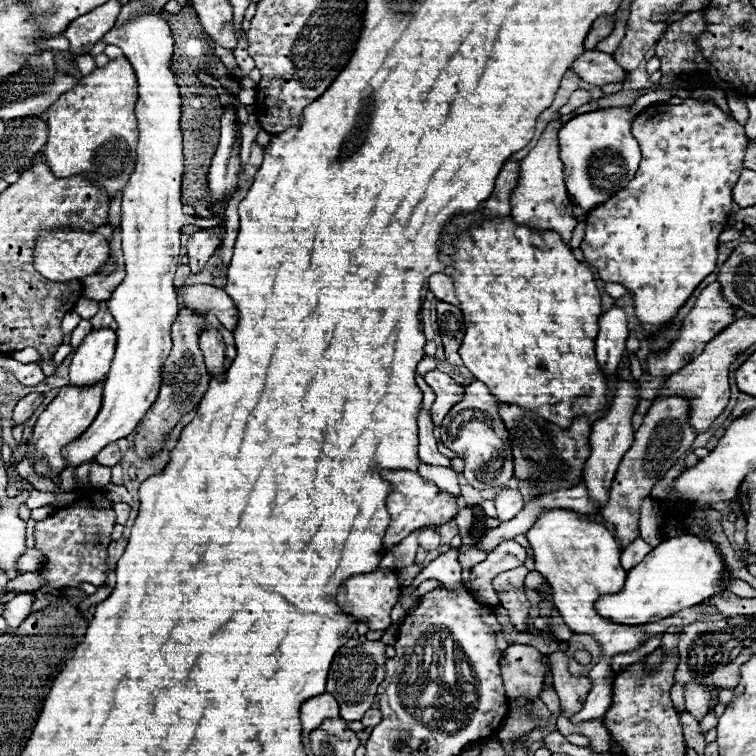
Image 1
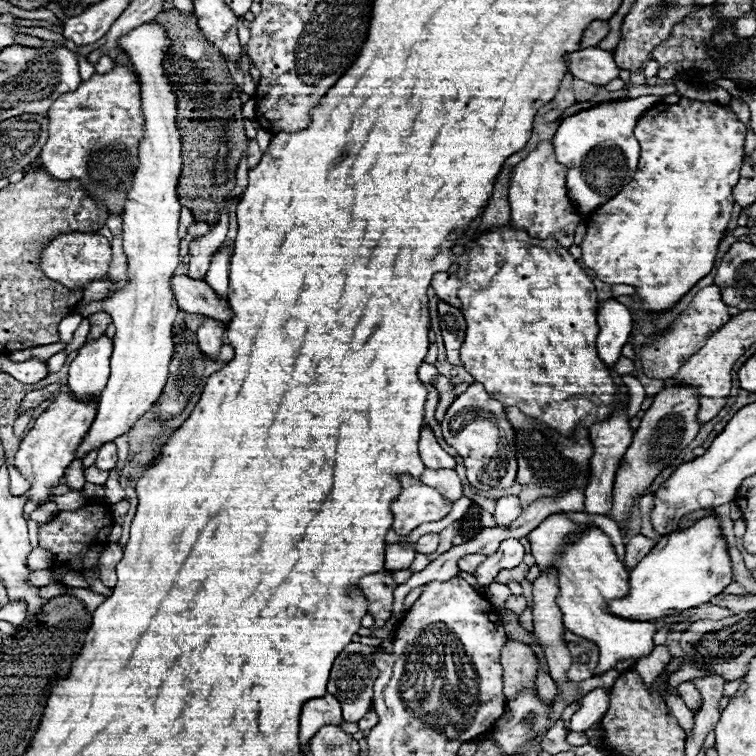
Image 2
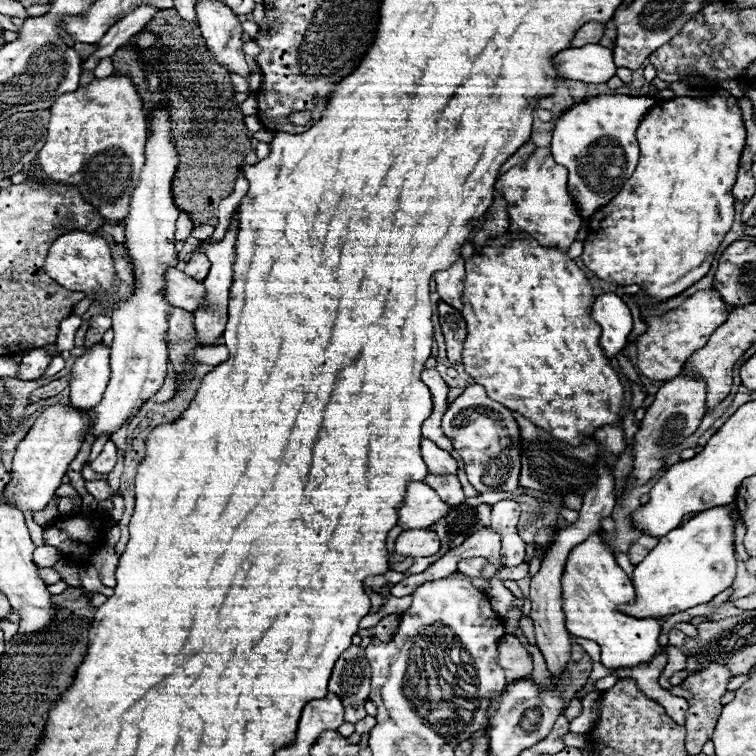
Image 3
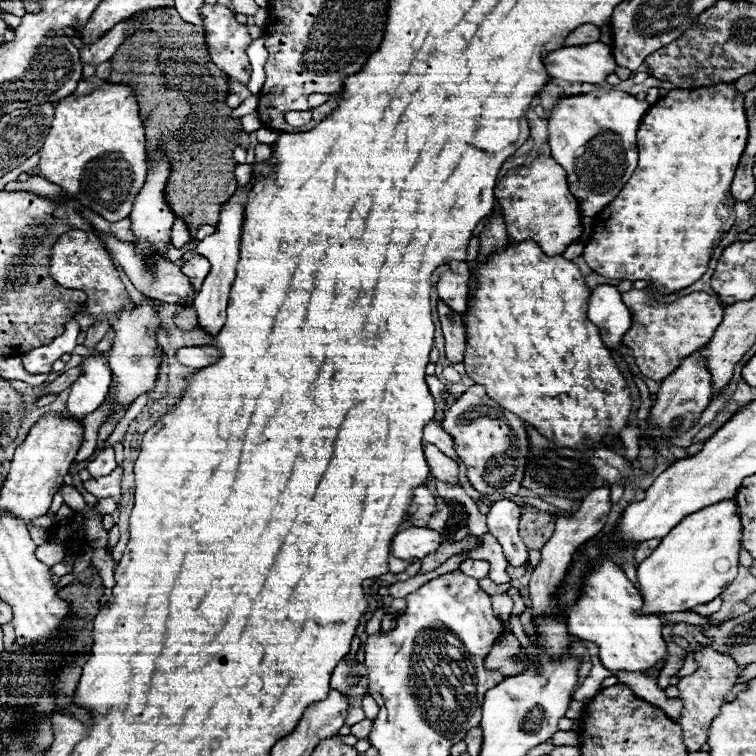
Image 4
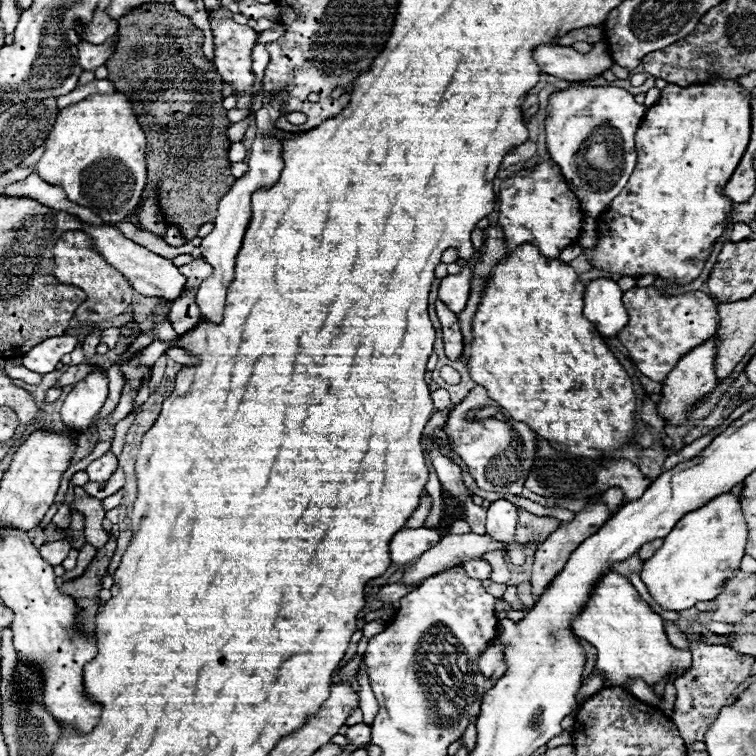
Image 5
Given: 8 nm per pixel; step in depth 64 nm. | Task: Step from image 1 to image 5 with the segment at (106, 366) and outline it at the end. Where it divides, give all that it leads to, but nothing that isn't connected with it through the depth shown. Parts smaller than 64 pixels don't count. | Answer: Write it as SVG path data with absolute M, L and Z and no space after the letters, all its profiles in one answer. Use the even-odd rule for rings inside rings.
M104 368L92 370L84 380L76 382L72 392L66 396L64 406L60 410L62 422L78 432L86 434L94 416L102 408L108 396L108 376Z

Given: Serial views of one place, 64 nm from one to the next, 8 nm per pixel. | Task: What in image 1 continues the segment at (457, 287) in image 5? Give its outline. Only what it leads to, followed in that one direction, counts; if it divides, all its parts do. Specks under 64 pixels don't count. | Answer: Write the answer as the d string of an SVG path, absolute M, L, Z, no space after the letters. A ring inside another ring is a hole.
M432 274L430 282L430 292L440 300L440 302L448 302L448 304L454 304L458 306L458 298L454 294L454 282L450 276L446 274Z

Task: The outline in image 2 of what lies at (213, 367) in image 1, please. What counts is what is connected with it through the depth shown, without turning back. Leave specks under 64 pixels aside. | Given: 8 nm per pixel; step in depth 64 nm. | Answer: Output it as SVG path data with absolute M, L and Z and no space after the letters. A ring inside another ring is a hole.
M206 320L202 322L202 326L196 332L196 340L200 350L208 356L208 358L216 358L220 354L222 348L222 336L224 336L224 324L218 320Z

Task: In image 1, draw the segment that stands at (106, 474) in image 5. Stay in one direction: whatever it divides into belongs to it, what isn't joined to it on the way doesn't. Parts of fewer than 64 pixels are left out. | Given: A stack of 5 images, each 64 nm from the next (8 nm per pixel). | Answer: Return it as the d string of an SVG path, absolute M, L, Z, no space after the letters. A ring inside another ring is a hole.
M116 442L108 444L106 448L102 448L102 452L96 456L96 462L98 462L98 464L110 466L110 468L116 466L120 460L122 460L122 452L120 452L120 448L118 448Z

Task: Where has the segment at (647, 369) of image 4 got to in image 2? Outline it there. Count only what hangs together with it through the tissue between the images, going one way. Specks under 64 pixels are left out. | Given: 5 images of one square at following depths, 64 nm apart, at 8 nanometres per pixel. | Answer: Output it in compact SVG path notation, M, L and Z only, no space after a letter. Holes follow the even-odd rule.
M716 284L702 288L702 290L696 294L696 298L690 302L688 310L674 320L672 328L670 328L668 332L664 332L662 336L654 338L654 342L650 342L650 344L646 344L646 346L642 348L640 358L642 358L642 370L644 370L644 374L646 374L648 378L658 378L658 380L668 380L668 378L672 378L672 376L680 370L680 366L684 364L684 360L688 360L688 356L696 354L696 352L706 344L706 340L708 340L718 328L722 328L730 318L732 318L730 306L726 306L726 304L722 302L720 288L716 288Z

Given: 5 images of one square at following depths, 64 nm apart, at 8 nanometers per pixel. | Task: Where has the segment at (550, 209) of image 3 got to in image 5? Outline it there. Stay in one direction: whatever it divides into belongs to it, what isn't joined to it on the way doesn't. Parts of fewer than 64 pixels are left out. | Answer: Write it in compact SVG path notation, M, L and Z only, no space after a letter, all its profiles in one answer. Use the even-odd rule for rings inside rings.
M542 160L534 166L534 170L520 170L516 172L512 178L506 178L500 186L500 194L498 194L498 202L500 202L500 226L504 228L506 234L506 248L508 252L520 244L532 244L536 246L546 258L558 258L560 252L574 244L576 238L580 236L582 230L582 210L580 210L580 202L578 198L572 194L572 190L568 188L560 168L552 162L552 160Z

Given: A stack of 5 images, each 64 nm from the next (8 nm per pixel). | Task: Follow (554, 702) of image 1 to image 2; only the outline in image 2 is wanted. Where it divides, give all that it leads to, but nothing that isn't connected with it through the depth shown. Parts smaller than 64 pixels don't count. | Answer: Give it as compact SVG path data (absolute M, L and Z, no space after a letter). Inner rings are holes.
M540 668L538 672L538 698L542 698L546 704L554 704L558 696L558 688L552 682L552 678Z

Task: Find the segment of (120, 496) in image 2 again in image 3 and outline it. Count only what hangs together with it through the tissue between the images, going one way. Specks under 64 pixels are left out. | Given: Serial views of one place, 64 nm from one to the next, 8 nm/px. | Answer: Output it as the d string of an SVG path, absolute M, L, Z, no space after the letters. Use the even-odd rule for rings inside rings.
M120 450L117 452L118 460L116 466L112 472L108 474L108 483L112 488L113 492L120 494L120 477L124 468L124 456Z

